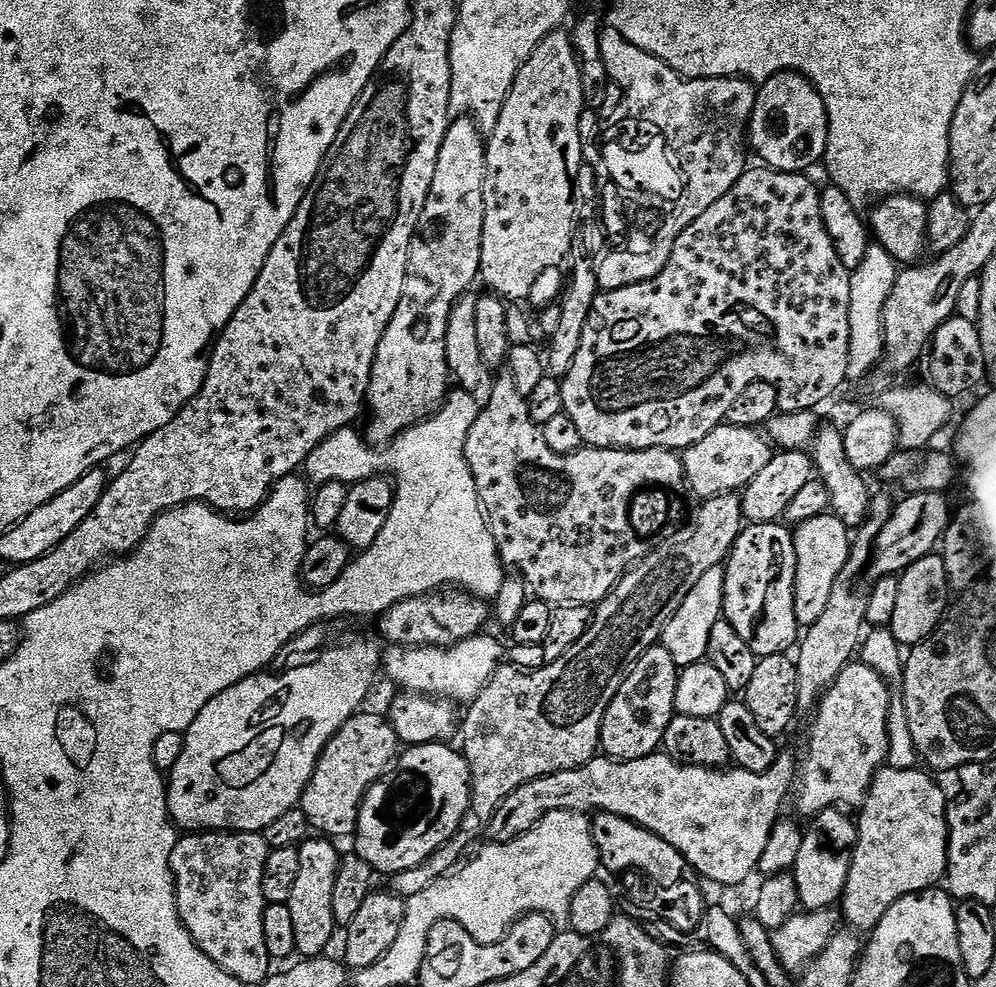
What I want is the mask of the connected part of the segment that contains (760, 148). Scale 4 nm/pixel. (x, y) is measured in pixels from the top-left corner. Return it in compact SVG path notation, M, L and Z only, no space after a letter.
M779 72L759 85L752 117L748 123L748 140L753 153L761 156L767 167L777 172L807 173L807 168L819 165L826 154L828 141L828 115L818 90L801 72Z

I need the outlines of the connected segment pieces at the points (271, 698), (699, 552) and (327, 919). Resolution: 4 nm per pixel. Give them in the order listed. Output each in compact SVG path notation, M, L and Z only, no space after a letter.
M360 636L357 640L346 641L341 648L325 647L317 655L321 656L309 664L288 668L277 676L265 670L230 686L230 690L222 690L222 694L206 702L198 718L194 718L184 733L182 758L178 758L166 780L168 812L173 821L188 834L263 833L270 822L297 807L322 750L326 750L330 738L338 734L342 725L361 711L363 704L360 703L372 692L372 683L380 668L381 641L376 640Z
M739 495L716 496L713 500L703 501L691 525L692 537L689 540L677 539L673 544L665 542L646 558L632 565L618 582L616 589L601 604L595 605L586 634L582 634L582 638L578 638L578 642L574 642L574 646L570 646L570 650L566 650L562 658L547 661L544 667L529 671L527 674L509 662L501 663L490 682L486 682L486 686L476 699L467 705L468 713L465 716L463 713L462 716L462 751L472 771L472 804L466 810L454 838L450 838L438 850L434 850L434 854L430 854L426 862L410 870L395 873L391 877L391 891L407 898L419 894L429 886L434 886L434 882L449 875L465 859L464 851L475 840L485 839L492 816L501 802L518 786L529 784L532 780L555 772L580 768L586 762L596 759L600 748L602 718L614 694L618 694L622 682L626 682L630 670L638 662L638 658L642 658L644 651L657 647L658 641L663 637L666 622L674 618L674 610L682 606L682 598L686 598L686 594L694 590L698 578L702 578L706 570L719 568L727 561L744 523L744 511L740 505Z
M308 838L299 845L302 870L298 870L298 878L294 891L290 893L287 906L294 921L294 938L296 951L304 958L320 958L325 955L332 935L338 931L334 918L334 882L338 878L342 852L335 848L328 838Z

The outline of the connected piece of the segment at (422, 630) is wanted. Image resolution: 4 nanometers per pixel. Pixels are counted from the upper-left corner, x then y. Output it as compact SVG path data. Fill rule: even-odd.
M455 586L443 590L426 592L422 596L406 598L379 617L379 635L389 645L401 648L423 648L425 646L447 646L469 640L485 631L484 623L490 620L490 608L483 599L473 596Z

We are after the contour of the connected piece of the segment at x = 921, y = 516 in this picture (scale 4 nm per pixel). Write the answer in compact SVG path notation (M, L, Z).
M914 492L903 497L905 500L893 507L886 526L872 547L870 572L873 577L899 577L914 562L933 555L943 541L944 532L948 528L950 511L948 512L948 496L942 492Z

